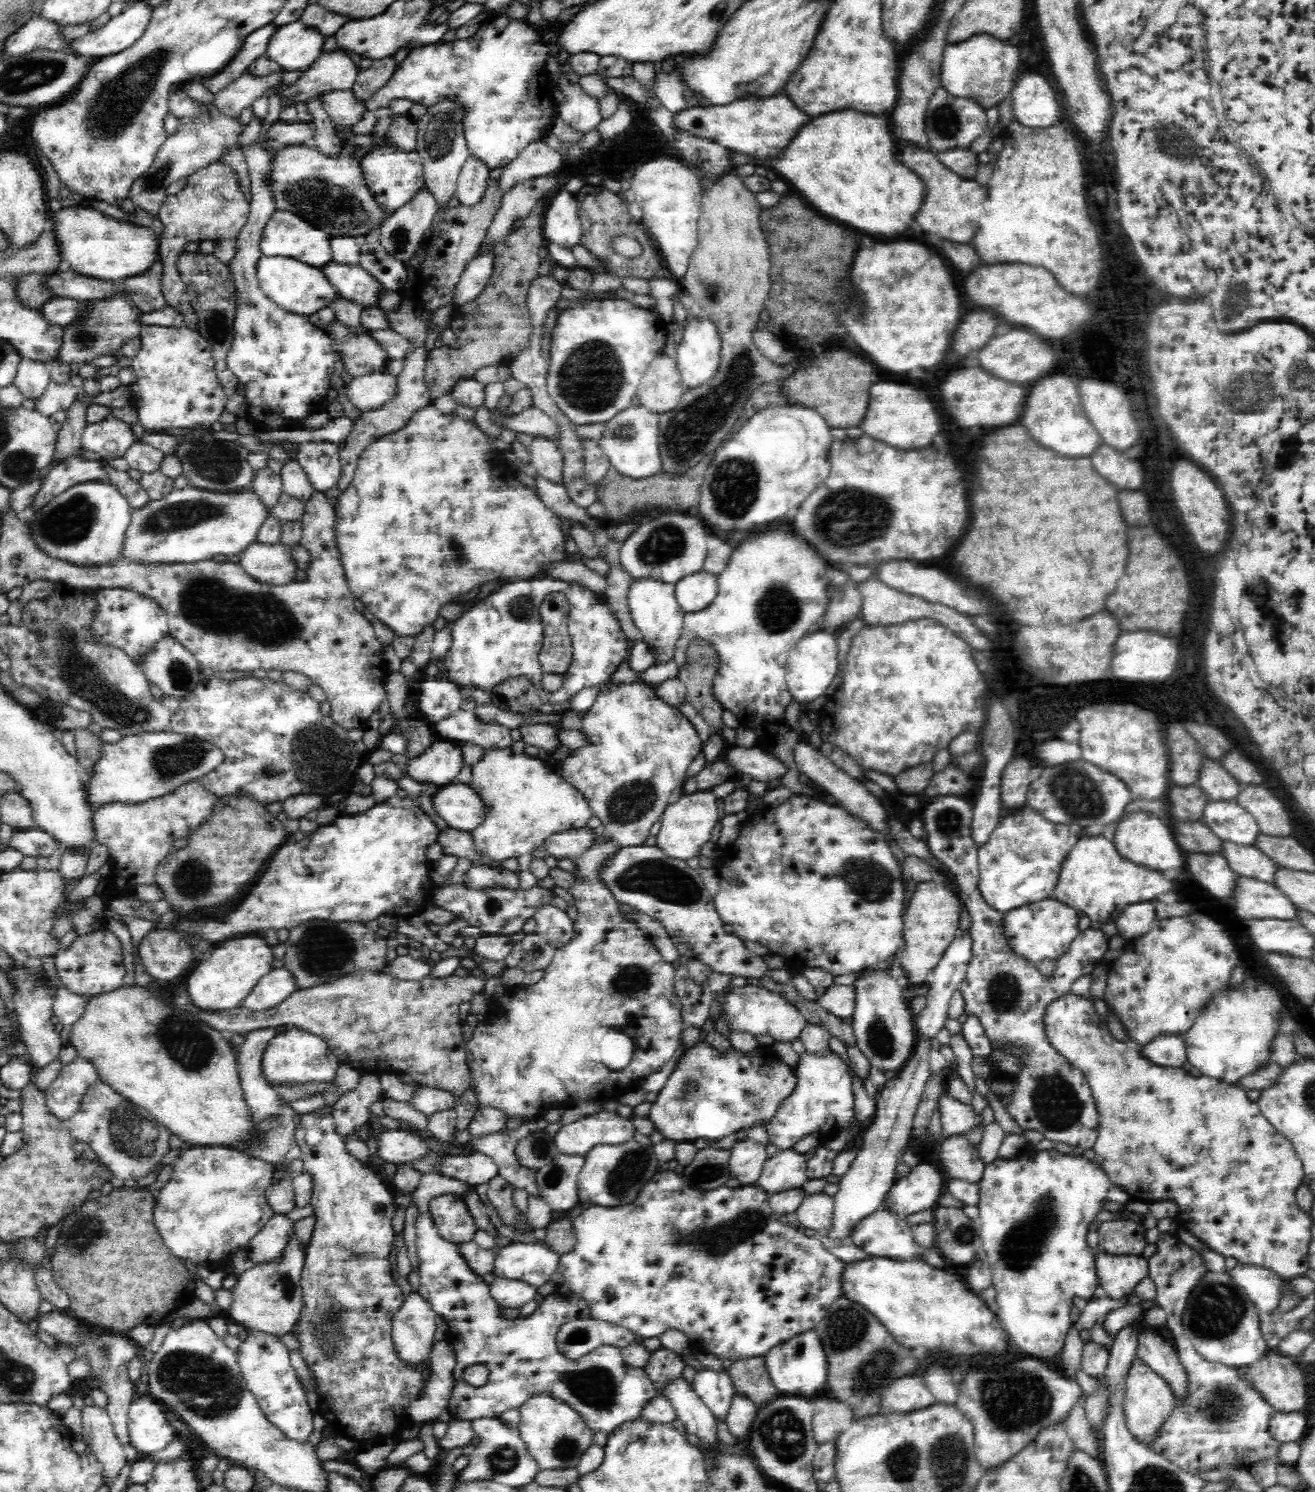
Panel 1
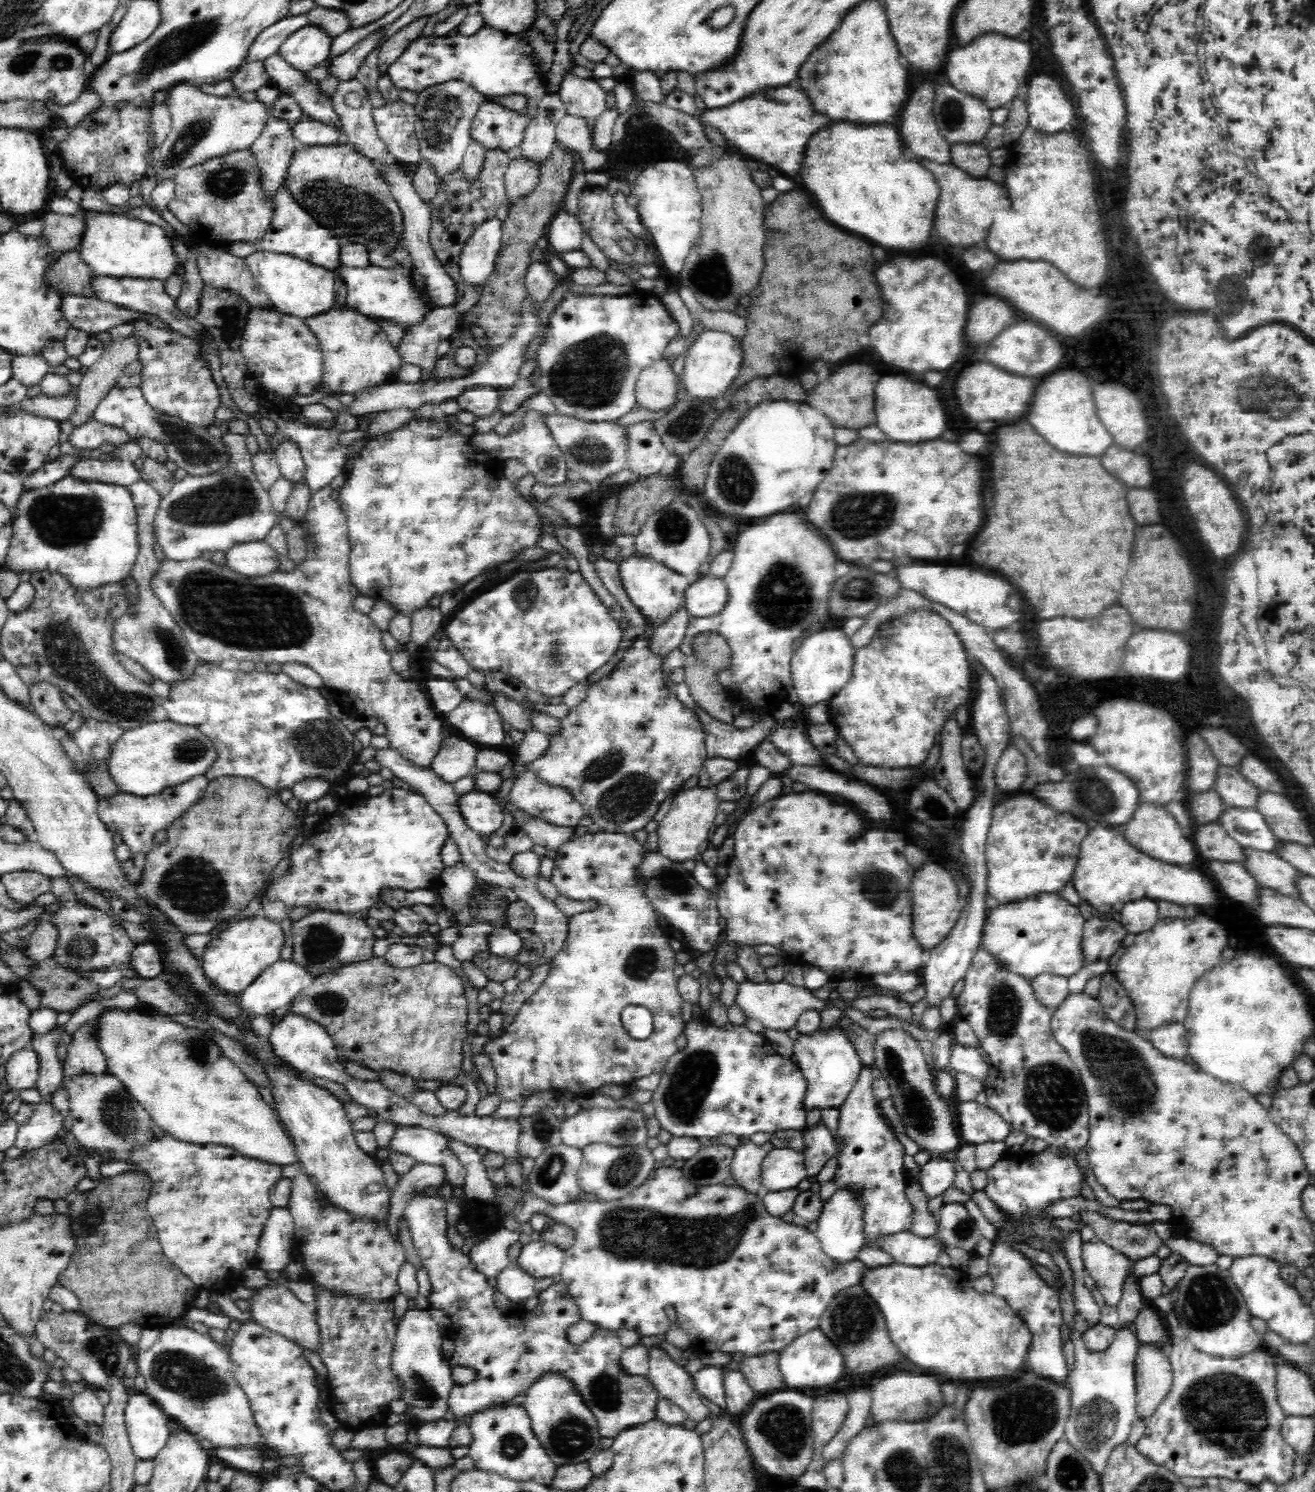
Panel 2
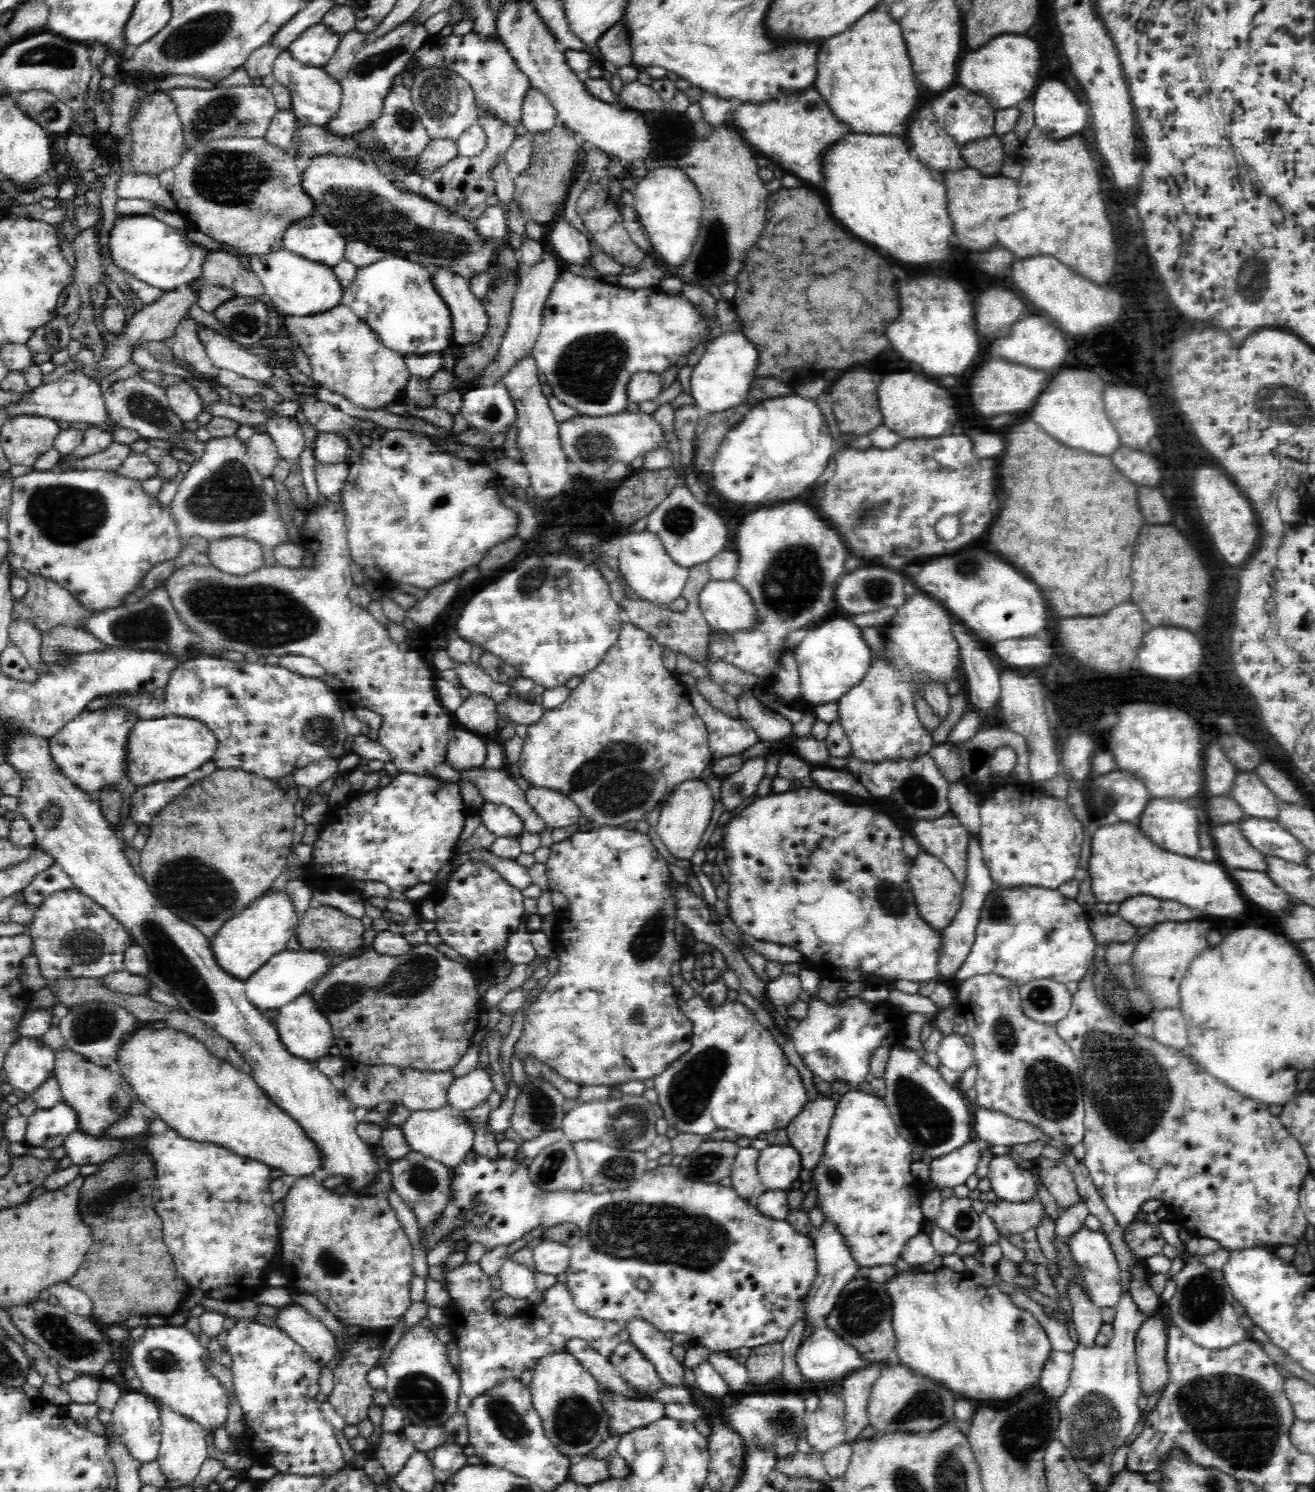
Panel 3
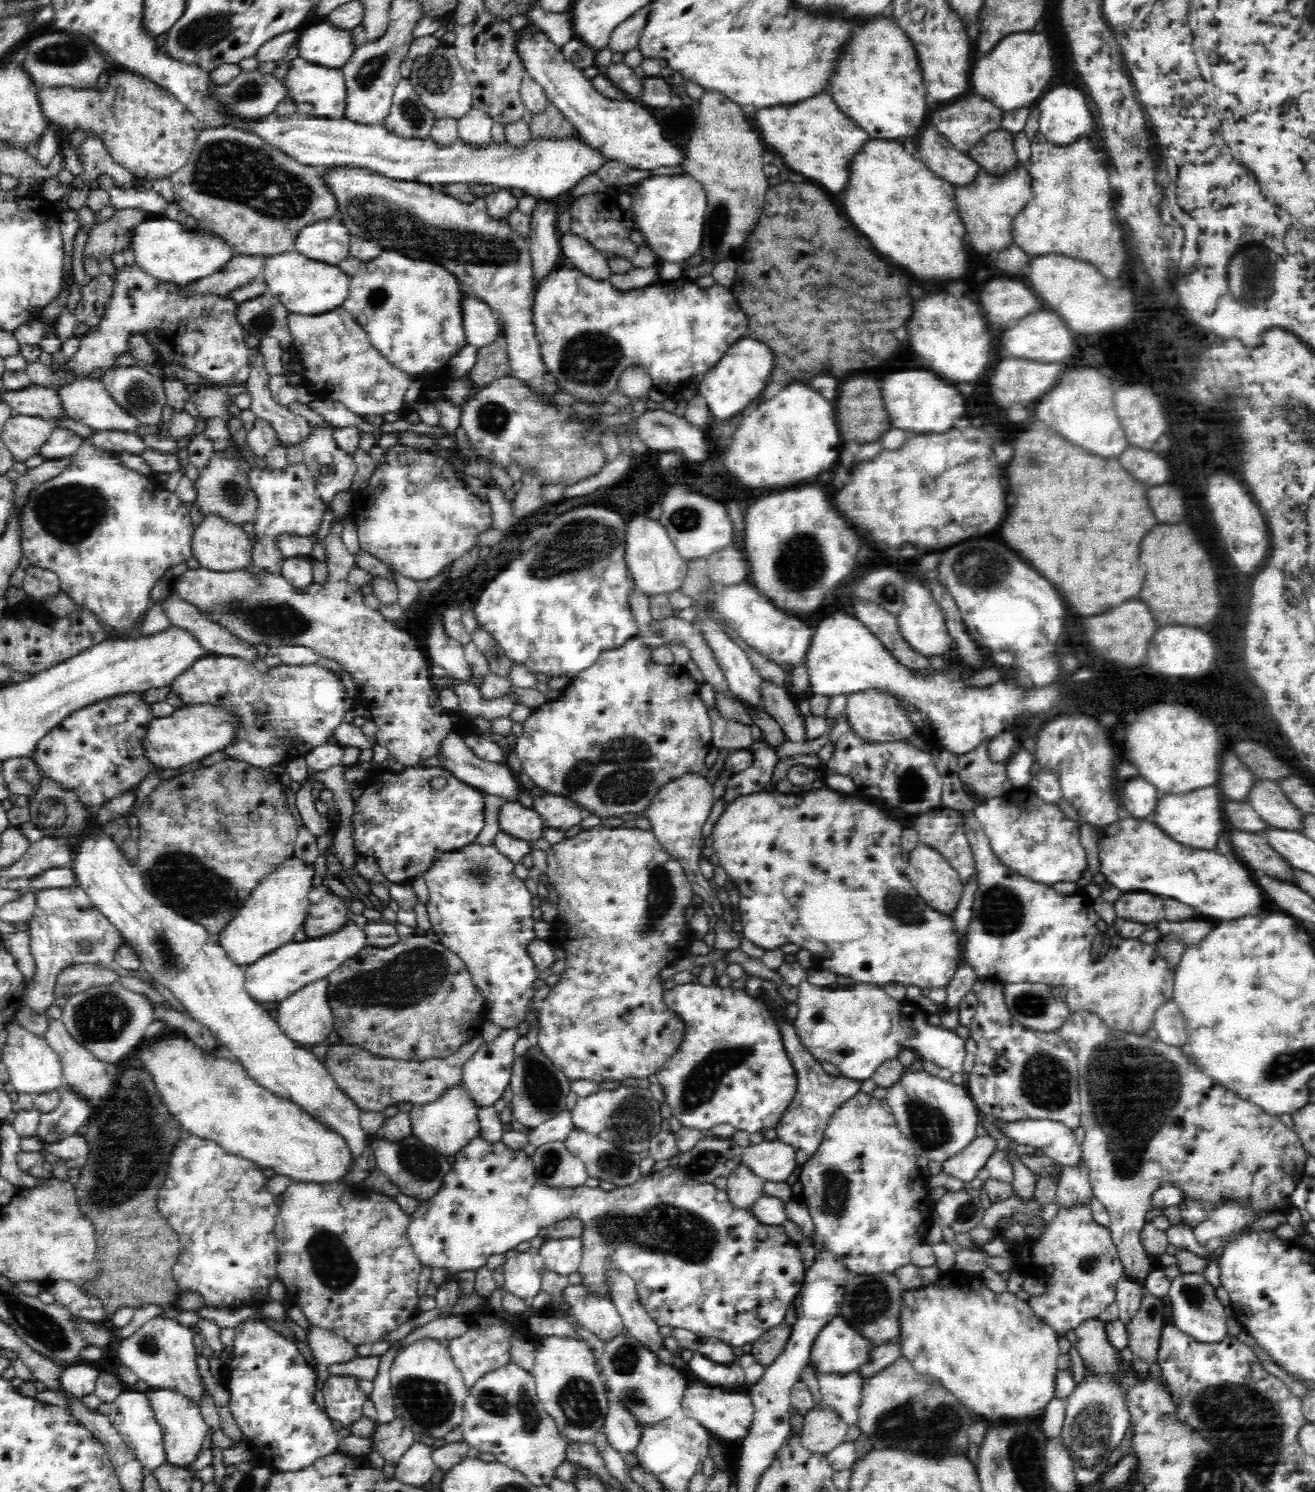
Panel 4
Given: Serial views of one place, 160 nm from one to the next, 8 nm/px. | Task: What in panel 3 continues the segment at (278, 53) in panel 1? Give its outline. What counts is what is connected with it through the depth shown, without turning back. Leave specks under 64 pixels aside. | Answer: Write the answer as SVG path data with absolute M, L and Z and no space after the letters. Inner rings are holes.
M319 23L304 30L287 49L291 57L304 66L323 67L336 52L340 39L340 35Z

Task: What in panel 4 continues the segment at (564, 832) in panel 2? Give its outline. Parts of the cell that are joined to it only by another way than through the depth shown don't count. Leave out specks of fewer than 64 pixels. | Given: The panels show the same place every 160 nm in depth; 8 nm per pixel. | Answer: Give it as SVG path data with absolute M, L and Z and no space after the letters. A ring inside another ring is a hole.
M459 730L450 733L447 739L442 741L437 757L444 769L449 770L456 778L459 778L468 786L478 789L484 796L490 794L490 796L503 798L506 803L519 803L520 779L516 778L510 767L503 762L488 762L474 755L474 751L470 750L468 745L464 743Z

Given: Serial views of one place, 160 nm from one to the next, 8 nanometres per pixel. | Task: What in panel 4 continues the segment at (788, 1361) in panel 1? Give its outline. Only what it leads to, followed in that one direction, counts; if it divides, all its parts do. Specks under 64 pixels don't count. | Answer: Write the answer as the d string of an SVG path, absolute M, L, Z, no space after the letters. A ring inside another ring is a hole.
M837 1315L816 1336L807 1367L815 1374L849 1374L858 1371L869 1360L872 1350L872 1343L863 1338L846 1319Z

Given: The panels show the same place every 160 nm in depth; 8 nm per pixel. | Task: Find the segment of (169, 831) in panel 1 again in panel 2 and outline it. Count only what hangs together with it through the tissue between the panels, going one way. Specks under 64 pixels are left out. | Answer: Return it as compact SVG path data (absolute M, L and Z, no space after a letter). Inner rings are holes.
M196 775L176 787L166 787L155 795L142 797L118 792L112 796L98 797L96 812L110 833L119 834L122 837L131 855L135 857L142 853L146 856L156 846L154 840L156 832L167 830L172 822L176 822L192 805L196 805L196 802L204 796L208 785L209 782L205 775Z

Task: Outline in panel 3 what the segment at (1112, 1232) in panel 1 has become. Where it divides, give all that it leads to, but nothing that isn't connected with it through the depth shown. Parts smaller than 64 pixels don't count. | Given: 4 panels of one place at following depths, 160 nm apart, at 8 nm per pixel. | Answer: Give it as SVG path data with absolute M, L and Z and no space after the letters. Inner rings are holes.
M1040 1157L1032 1163L1039 1172L1043 1184L1047 1186L1048 1192L1054 1196L1057 1206L1067 1209L1078 1201L1082 1201L1073 1174L1063 1161L1052 1161ZM1140 1218L1122 1229L1122 1238L1138 1260L1162 1253L1165 1244L1158 1225L1148 1224Z

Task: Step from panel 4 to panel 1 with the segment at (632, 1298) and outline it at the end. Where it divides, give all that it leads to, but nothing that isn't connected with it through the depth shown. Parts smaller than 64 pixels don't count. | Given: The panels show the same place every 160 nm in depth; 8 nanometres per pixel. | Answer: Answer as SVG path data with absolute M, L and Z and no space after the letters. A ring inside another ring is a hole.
M678 1377L676 1380L666 1379L665 1389L661 1393L666 1394L670 1400L677 1419L685 1426L685 1432L698 1437L698 1449L705 1459L708 1474L710 1470L716 1468L717 1454L720 1453L715 1449L720 1442L717 1437L716 1417L693 1392L691 1384L683 1377Z

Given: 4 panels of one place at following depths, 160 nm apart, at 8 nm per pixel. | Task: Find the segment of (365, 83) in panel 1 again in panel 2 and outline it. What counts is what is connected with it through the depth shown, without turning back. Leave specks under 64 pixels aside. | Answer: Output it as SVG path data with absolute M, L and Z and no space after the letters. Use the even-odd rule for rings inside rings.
M422 18L418 22L412 22L412 25L404 30L400 30L398 34L394 37L388 38L381 45L378 55L378 71L379 78L387 74L389 66L406 50L406 47L416 40L416 38L421 37L421 32L426 27L429 18Z

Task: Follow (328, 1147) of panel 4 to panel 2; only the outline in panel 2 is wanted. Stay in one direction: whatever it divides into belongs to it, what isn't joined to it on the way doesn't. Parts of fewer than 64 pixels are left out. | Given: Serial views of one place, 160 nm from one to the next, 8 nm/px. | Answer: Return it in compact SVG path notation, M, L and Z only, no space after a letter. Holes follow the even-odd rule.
M135 1006L129 1009L107 1007L94 1018L94 1022L96 1043L106 1059L106 1072L120 1079L128 1094L148 1111L156 1127L182 1142L225 1146L236 1149L245 1157L270 1164L286 1166L298 1161L296 1146L275 1110L264 1102L258 1086L246 1078L236 1063L223 1056L208 1031L184 1026L170 1015L143 1013Z

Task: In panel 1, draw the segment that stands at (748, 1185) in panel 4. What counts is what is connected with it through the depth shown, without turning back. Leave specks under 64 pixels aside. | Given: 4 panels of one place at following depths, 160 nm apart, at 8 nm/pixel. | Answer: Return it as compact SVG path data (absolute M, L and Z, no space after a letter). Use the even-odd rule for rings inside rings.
M745 1138L729 1148L729 1171L741 1185L756 1185L764 1163L768 1160L765 1146Z

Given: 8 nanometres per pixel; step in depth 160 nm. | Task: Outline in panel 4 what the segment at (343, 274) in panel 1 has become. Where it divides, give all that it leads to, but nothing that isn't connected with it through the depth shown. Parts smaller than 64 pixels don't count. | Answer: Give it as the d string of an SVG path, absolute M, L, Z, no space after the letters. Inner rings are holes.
M384 251L380 253L378 258L374 258L370 262L365 262L360 265L360 270L357 270L355 275L350 278L349 292L346 300L343 302L343 307L350 313L356 322L368 333L371 343L383 354L383 357L388 360L392 367L400 368L405 374L412 375L414 380L424 382L424 392L431 395L440 391L446 382L451 378L448 372L432 372L432 370L440 370L448 366L448 360L452 354L456 354L463 346L466 346L466 337L464 337L464 329L462 326L462 298L463 289L459 280L446 269L446 267L432 263L432 261L420 261L419 259L412 259L407 255L400 254L397 251Z

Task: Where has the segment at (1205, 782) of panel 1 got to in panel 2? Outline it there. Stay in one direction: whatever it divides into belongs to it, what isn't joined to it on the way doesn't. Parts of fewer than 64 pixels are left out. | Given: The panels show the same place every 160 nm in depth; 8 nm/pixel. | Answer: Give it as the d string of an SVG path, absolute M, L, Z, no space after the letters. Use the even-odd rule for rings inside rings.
M1218 765L1212 789L1220 795L1225 807L1252 808L1256 806L1259 789L1246 781L1237 767Z

